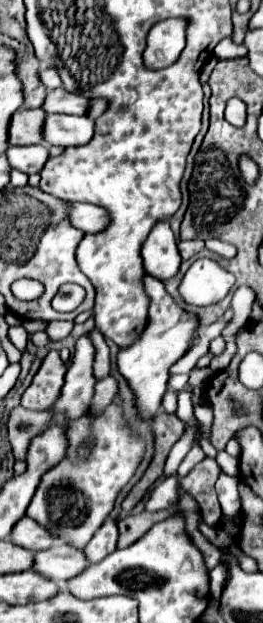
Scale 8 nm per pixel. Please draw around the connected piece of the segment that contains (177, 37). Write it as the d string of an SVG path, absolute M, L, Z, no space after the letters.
M170 17L156 23L148 33L148 45L144 49L144 65L148 69L170 67L186 45L188 19Z

